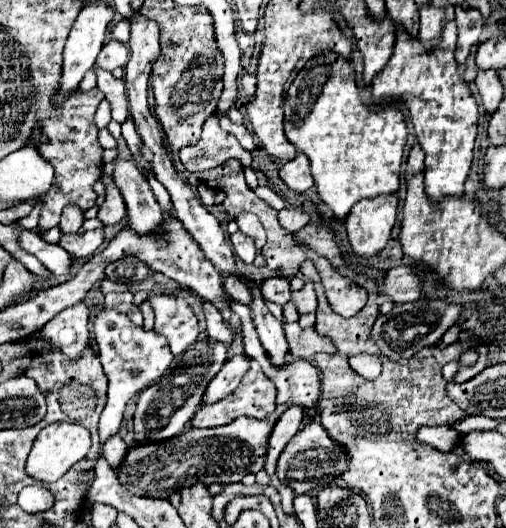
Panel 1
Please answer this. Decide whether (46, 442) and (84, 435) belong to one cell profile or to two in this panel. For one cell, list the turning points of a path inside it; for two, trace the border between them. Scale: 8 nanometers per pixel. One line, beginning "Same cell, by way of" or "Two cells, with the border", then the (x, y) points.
Same cell, by way of (53, 449)

